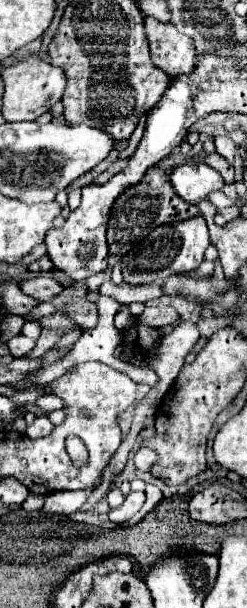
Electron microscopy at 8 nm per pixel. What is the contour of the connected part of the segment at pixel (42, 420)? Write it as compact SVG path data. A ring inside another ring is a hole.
M38 415L32 425L26 425L26 435L28 437L44 437L52 429L54 429L54 425L48 421L48 417L46 415Z

